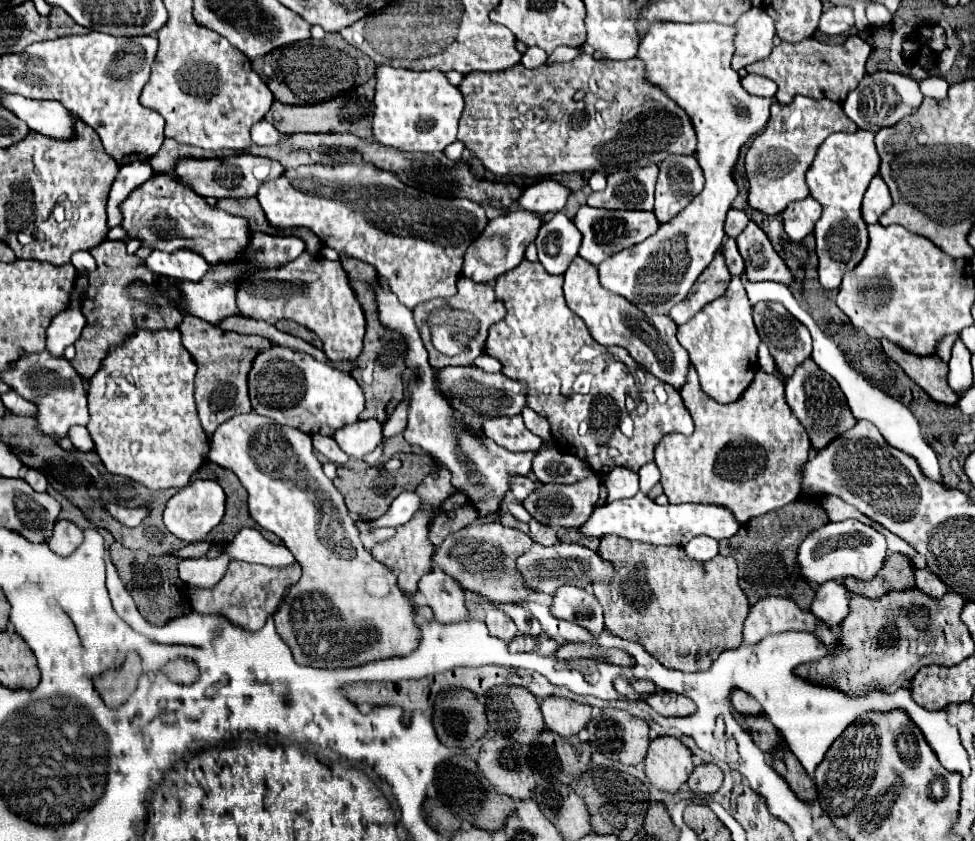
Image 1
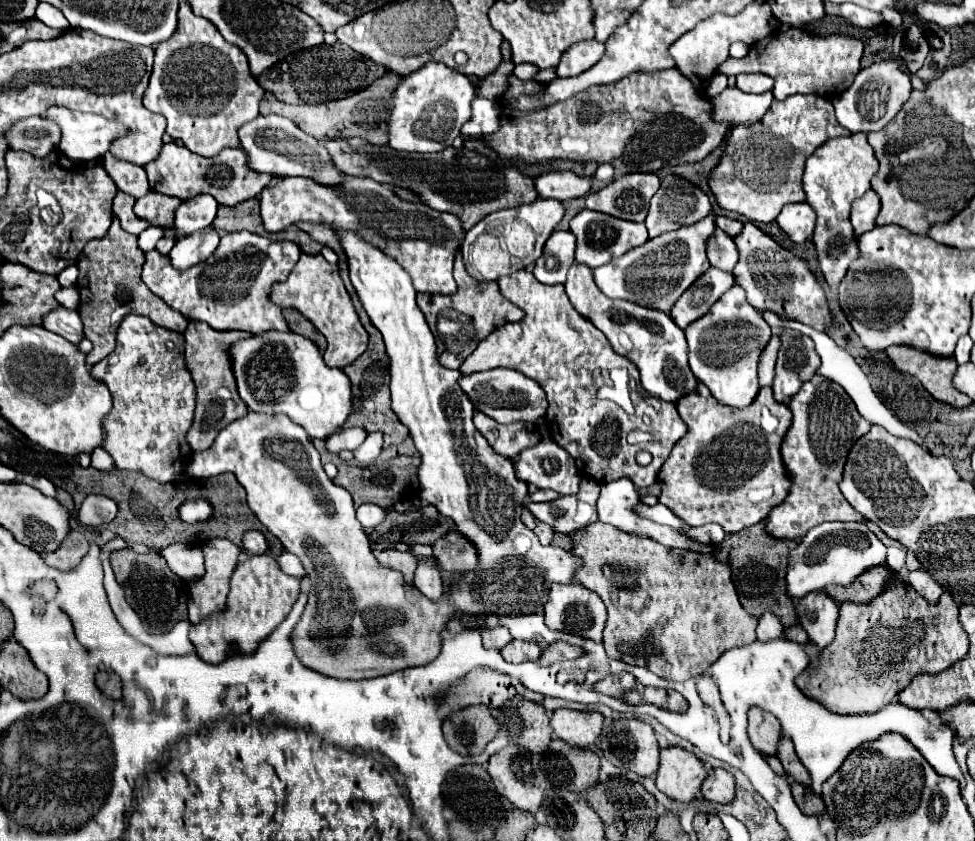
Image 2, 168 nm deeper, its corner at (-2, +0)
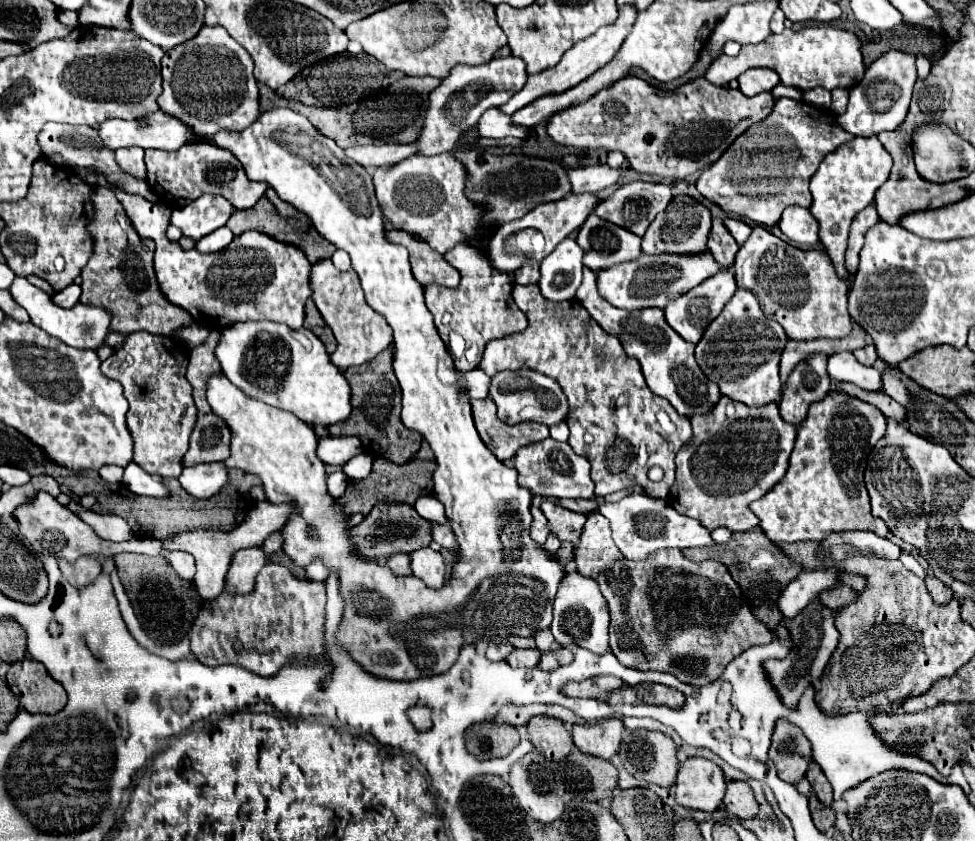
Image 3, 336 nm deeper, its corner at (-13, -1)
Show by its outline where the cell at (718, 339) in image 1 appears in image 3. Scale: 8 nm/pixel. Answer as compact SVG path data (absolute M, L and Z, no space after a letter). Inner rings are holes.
M738 289L726 303L726 309L706 327L696 345L696 359L704 375L718 383L722 395L746 403L748 407L762 407L770 401L778 401L782 393L778 363L786 343L788 337L782 325L762 313L754 293Z

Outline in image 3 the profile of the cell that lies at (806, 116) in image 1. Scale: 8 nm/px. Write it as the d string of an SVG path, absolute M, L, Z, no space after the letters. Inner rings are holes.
M790 97L776 99L766 119L750 125L714 165L702 171L696 189L734 217L746 217L764 227L776 225L786 207L810 207L810 177L830 151L854 139L852 133L832 125L832 117L830 111L804 101Z

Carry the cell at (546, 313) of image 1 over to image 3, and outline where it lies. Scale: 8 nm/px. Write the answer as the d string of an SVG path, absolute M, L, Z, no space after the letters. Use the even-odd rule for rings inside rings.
M514 285L512 295L516 305L526 313L528 327L522 333L490 341L484 349L484 357L478 369L488 373L490 377L504 369L510 371L534 369L560 383L570 405L570 411L566 415L566 423L570 427L568 443L576 455L584 455L590 461L592 481L596 483L596 495L604 497L614 491L628 489L632 485L642 485L650 497L666 499L672 483L675 482L674 459L670 461L670 467L662 467L664 469L662 481L658 483L650 481L648 479L650 467L634 467L638 463L636 461L638 445L640 441L646 443L648 465L650 461L656 462L657 457L654 454L660 447L666 448L676 457L680 445L688 443L692 437L690 419L678 415L676 409L666 399L660 401L660 397L656 397L648 389L638 361L634 357L628 357L622 349L620 339L606 333L580 303L576 301L552 303L542 295L538 285ZM624 391L630 391L628 405L616 407L610 421L610 401L618 401L618 397ZM610 451L614 451L624 463L632 467L612 467Z

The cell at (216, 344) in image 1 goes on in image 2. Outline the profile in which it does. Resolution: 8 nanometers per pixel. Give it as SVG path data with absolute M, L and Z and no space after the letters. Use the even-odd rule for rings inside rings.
M189 322L183 336L185 336L185 366L191 372L191 378L195 382L195 394L197 394L195 418L187 432L187 444L191 446L193 452L197 452L197 450L211 448L211 442L215 442L215 436L227 424L231 424L233 420L247 414L247 406L237 394L237 386L235 386L233 372L231 372L231 360L229 360L227 350L235 340L247 338L251 334L239 332L239 330L219 332L203 322Z

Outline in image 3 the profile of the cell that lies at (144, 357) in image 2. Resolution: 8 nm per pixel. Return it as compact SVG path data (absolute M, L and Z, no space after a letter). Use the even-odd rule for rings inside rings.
M146 331L132 333L126 337L124 345L114 351L104 363L102 373L110 379L116 379L124 387L124 397L130 403L126 413L128 431L134 439L134 461L150 475L158 477L180 477L182 473L182 459L188 451L188 439L196 423L196 405L192 399L192 387L186 379L186 365L188 365L188 347L174 337L156 337Z

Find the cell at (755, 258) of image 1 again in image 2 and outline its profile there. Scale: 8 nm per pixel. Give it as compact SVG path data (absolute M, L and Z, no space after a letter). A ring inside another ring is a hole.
M751 222L743 226L739 236L735 236L735 246L739 248L739 262L733 270L733 276L737 284L747 292L747 300L753 308L757 308L759 312L771 310L777 316L805 322L809 326L815 326L815 330L819 332L825 332L833 324L825 290L811 274L805 260L793 256Z

